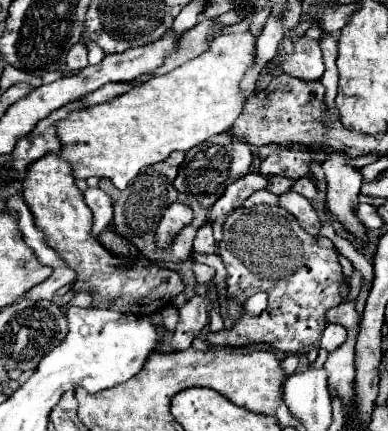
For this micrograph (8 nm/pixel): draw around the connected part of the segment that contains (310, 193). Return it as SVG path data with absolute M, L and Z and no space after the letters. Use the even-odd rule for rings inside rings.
M302 177L293 186L293 190L302 194L312 202L317 194L317 188L308 177Z

